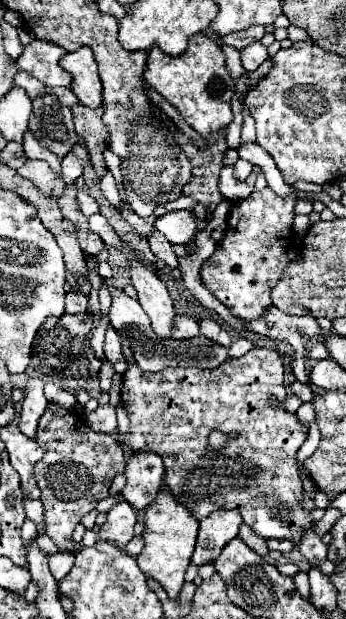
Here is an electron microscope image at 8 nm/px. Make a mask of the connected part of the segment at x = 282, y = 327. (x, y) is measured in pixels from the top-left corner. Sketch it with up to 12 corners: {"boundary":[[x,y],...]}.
{"boundary":[[271,307],[247,329],[287,341],[295,380],[309,383],[304,358],[321,329],[313,317]]}

